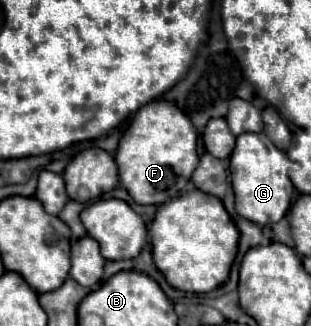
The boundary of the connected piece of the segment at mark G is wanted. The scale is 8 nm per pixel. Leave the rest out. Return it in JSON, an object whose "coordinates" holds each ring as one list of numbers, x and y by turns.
{"coordinates":[[265,133,239,135,237,145,231,153,231,185,235,193,235,211,257,225,277,223,279,219,283,219,293,195,293,185,287,175,289,169,291,159,285,151,277,149]]}

